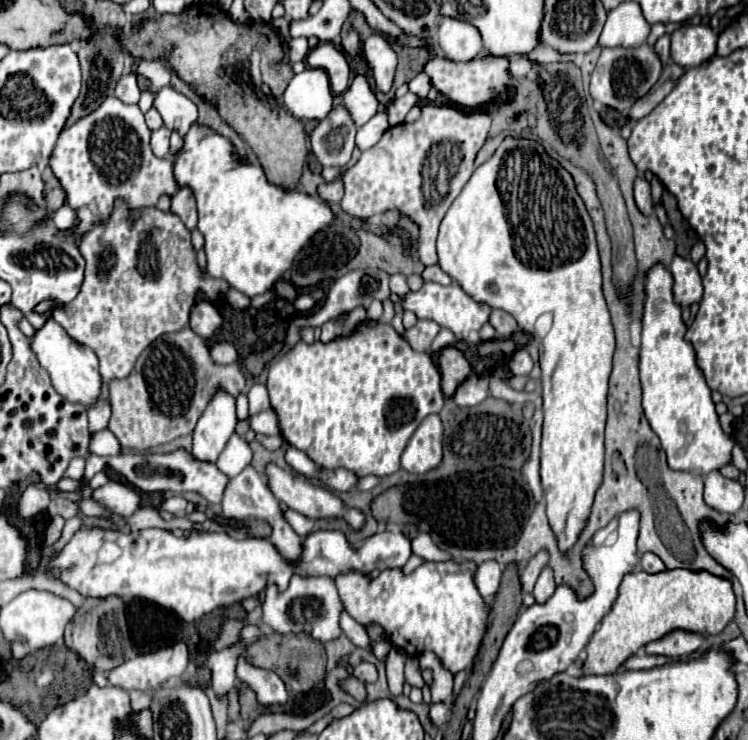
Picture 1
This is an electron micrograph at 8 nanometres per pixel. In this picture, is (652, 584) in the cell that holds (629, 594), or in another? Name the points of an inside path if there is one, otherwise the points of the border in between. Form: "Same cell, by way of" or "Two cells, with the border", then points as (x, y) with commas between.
Same cell, by way of (642, 606)

